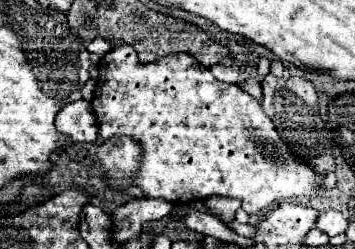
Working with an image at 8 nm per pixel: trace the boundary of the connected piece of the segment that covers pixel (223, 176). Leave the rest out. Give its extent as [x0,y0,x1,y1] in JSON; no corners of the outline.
[91,44,323,214]

